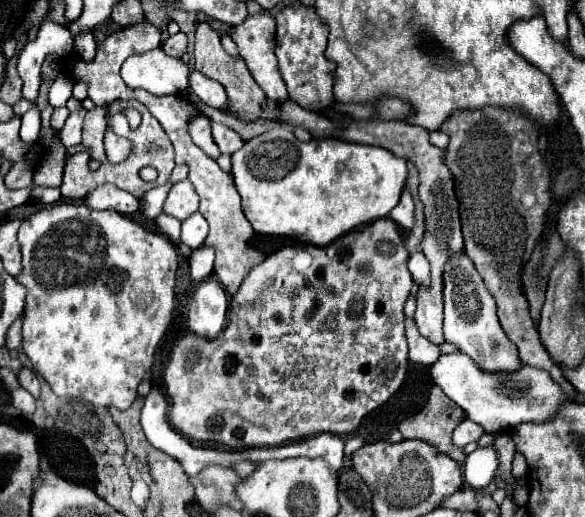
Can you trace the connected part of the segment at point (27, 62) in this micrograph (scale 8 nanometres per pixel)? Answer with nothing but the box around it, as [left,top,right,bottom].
[17,20,73,102]

